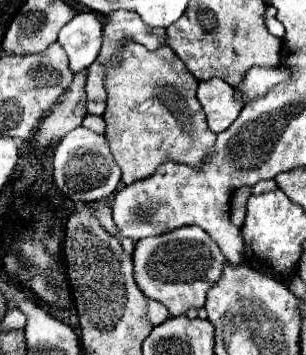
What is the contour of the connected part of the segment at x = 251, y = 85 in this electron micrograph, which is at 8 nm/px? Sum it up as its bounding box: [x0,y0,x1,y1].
[238,64,286,102]

